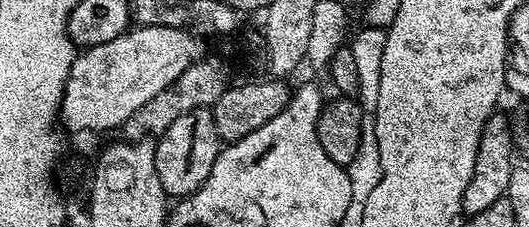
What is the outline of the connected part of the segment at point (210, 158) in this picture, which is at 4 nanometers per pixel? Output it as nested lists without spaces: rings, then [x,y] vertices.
[[[209,108],[193,109],[172,122],[157,138],[154,147],[156,175],[160,175],[160,183],[167,198],[191,197],[202,186],[204,179],[208,179],[212,163],[216,163],[219,152],[220,138],[216,131],[214,114]]]

